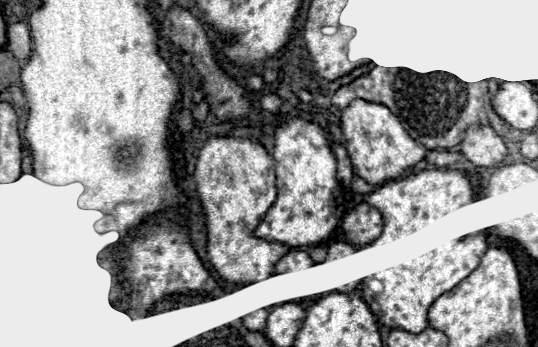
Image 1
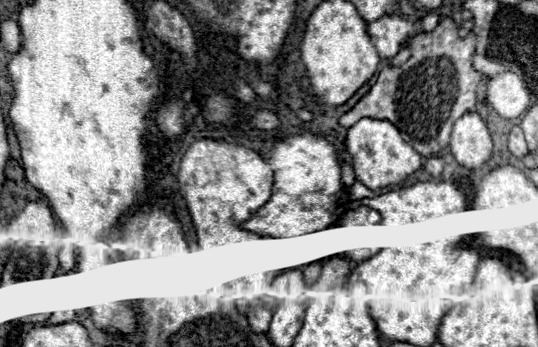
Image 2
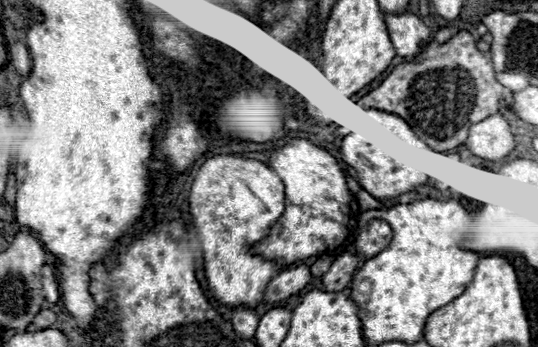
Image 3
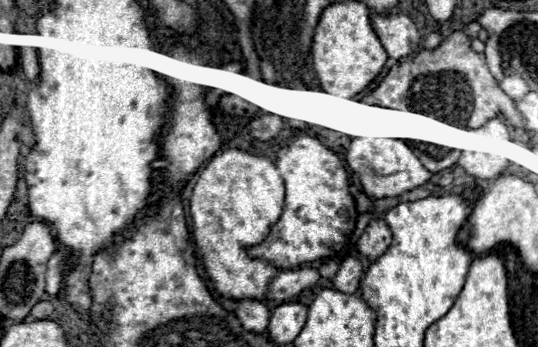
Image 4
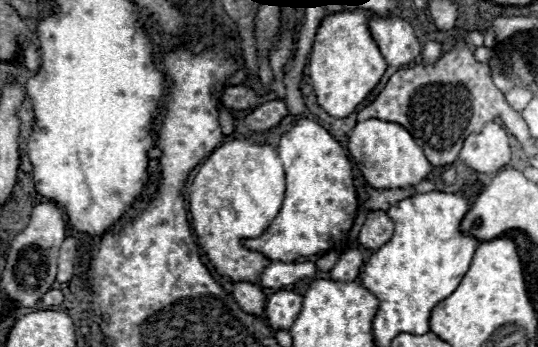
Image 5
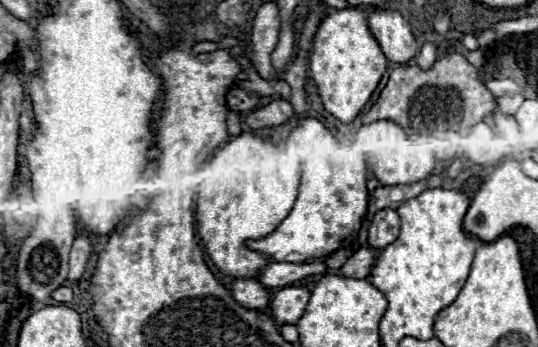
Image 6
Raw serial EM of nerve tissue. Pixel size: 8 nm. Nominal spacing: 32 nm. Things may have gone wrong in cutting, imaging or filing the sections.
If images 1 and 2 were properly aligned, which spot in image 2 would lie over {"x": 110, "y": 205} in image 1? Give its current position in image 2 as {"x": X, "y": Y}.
{"x": 101, "y": 195}

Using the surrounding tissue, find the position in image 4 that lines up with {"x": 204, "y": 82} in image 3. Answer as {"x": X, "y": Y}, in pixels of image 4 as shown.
{"x": 214, "y": 58}

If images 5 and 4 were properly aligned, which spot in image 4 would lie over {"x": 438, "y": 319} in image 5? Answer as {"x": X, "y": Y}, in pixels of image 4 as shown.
{"x": 431, "y": 342}

